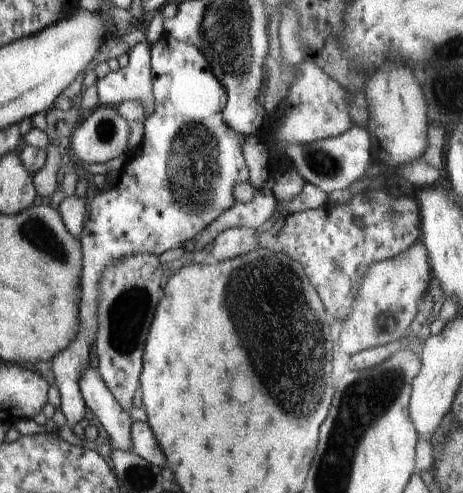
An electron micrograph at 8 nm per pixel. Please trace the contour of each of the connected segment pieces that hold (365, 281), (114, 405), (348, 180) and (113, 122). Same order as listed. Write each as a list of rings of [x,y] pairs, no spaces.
[[[421,239],[416,240],[410,248],[406,248],[404,252],[396,254],[396,256],[376,262],[372,264],[368,270],[365,270],[360,282],[360,288],[356,292],[354,298],[354,306],[350,316],[341,322],[341,332],[339,336],[340,348],[347,358],[363,350],[372,347],[381,347],[388,343],[400,340],[404,334],[410,329],[410,322],[416,316],[418,310],[418,300],[422,298],[422,294],[428,290],[428,280],[430,280],[430,259],[424,242]]]
[[[88,370],[80,378],[80,390],[86,406],[96,415],[108,435],[110,448],[114,450],[132,451],[131,416],[114,400],[108,386],[102,382],[100,371]]]
[[[352,126],[343,135],[316,140],[310,144],[290,144],[286,156],[294,164],[294,170],[304,178],[306,183],[313,184],[330,194],[334,190],[348,190],[354,182],[366,176],[370,168],[370,136],[364,128]]]
[[[98,104],[76,130],[72,131],[72,154],[84,162],[106,163],[128,153],[129,123],[116,107]]]

